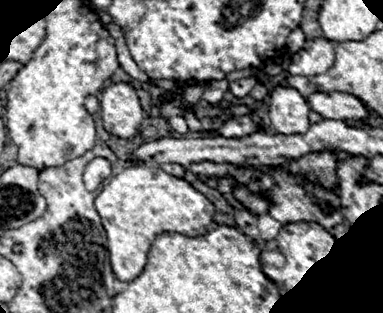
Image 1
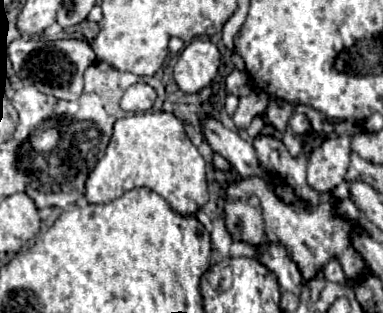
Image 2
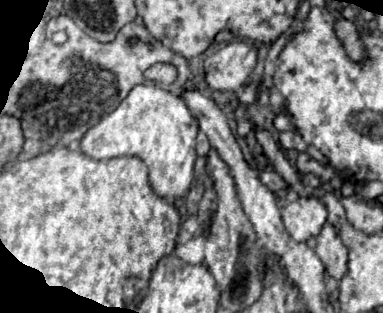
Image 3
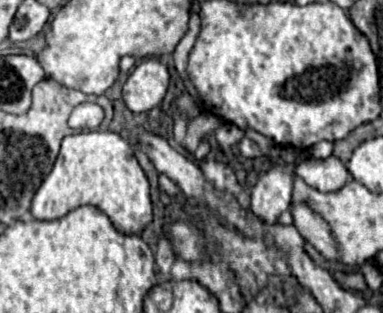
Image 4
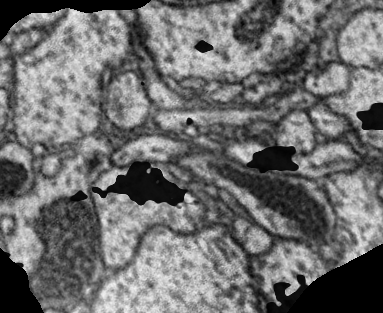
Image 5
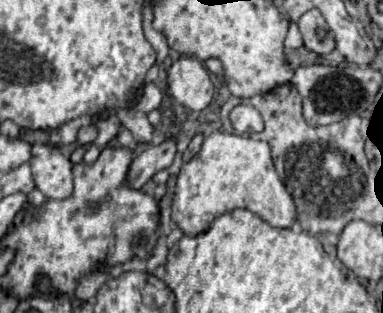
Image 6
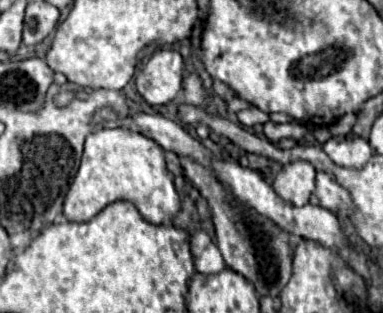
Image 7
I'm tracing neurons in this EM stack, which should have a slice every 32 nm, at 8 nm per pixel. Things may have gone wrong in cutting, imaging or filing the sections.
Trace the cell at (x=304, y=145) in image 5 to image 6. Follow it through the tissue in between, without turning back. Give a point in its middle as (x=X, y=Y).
(x=52, y=173)

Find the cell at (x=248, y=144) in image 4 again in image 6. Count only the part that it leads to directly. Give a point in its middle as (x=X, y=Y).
(x=86, y=135)

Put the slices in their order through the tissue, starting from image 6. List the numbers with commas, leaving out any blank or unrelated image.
6, 2, 4, 1, 3, 7, 5

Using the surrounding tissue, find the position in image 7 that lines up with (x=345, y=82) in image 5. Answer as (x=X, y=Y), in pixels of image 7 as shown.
(x=362, y=163)

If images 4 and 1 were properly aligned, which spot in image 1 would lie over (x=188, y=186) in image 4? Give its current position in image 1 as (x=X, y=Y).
(x=219, y=157)

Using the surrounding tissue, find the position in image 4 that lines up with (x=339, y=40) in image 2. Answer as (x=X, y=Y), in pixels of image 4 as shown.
(x=289, y=66)

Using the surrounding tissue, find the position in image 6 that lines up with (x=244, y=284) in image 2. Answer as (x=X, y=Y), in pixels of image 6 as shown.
(x=130, y=299)

